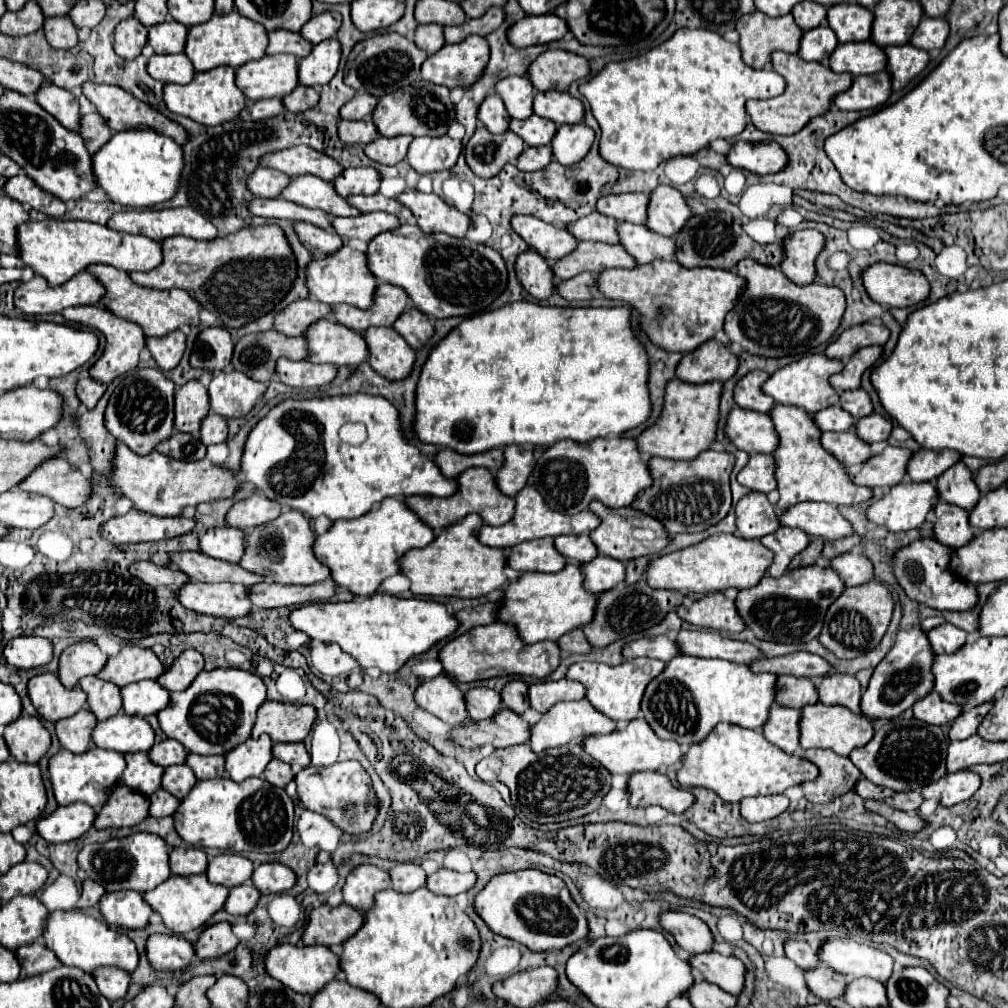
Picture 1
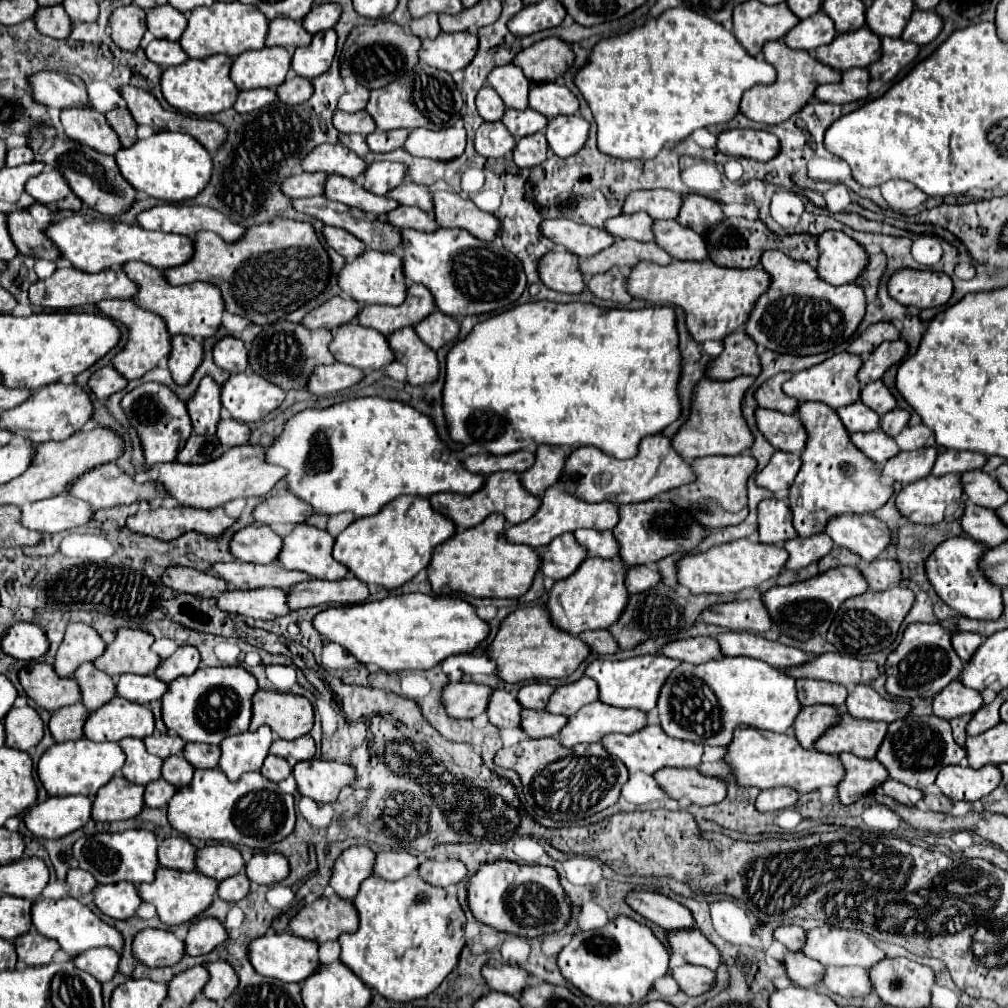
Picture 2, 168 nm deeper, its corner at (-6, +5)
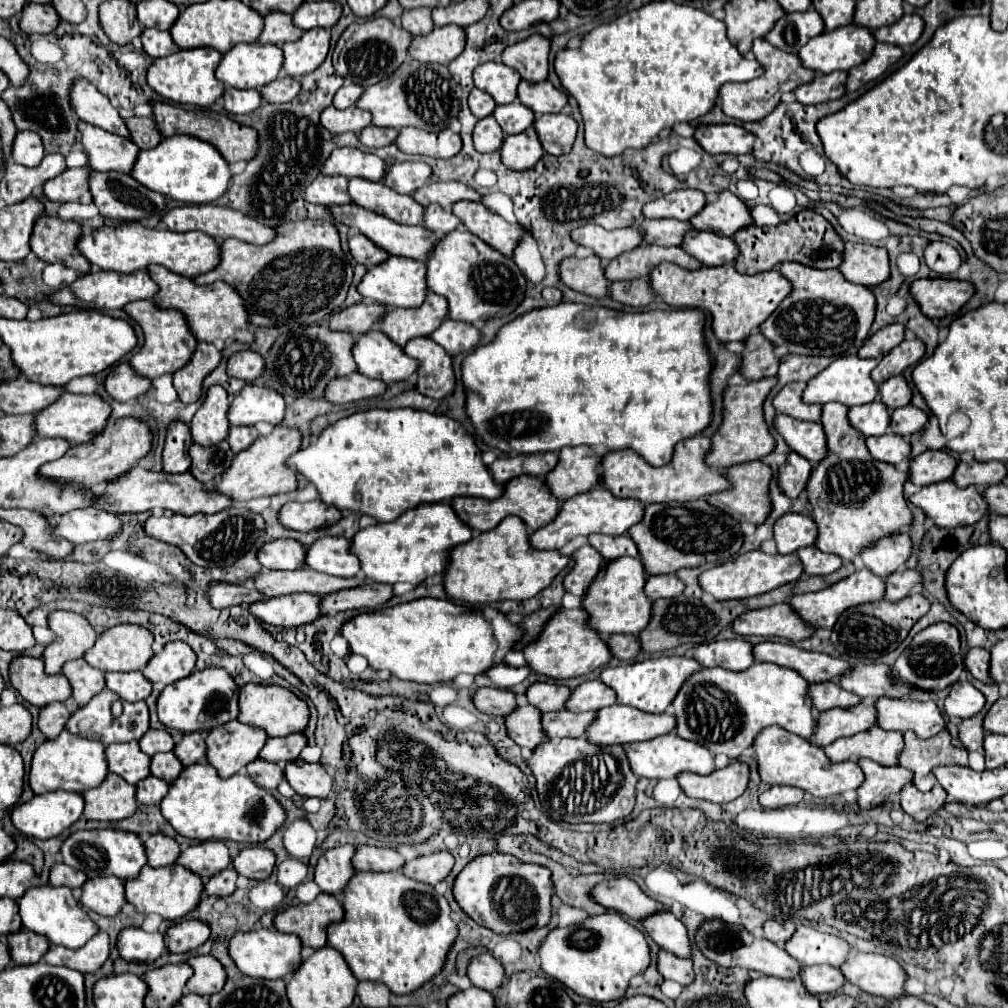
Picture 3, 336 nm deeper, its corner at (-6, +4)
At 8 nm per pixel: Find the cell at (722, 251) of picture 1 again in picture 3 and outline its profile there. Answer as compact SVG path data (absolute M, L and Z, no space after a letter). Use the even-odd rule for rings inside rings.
M800 210L794 218L788 222L782 222L778 226L750 226L742 228L734 242L740 248L740 256L736 258L734 266L742 274L758 274L766 270L774 270L782 262L800 262L810 268L818 270L830 270L838 268L842 264L842 248L844 240L836 234L834 226L814 210Z

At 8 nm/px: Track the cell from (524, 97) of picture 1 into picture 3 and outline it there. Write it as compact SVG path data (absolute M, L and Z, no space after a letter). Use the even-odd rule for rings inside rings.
M486 62L474 70L474 86L488 92L496 104L510 104L518 98L520 76L502 62Z

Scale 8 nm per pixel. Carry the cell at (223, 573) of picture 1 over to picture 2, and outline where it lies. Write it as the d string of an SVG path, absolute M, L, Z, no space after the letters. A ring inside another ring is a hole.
M214 563L212 573L222 577L234 589L258 589L258 587L278 587L288 589L294 583L308 581L310 575L302 571L288 571L276 563L258 565L258 563Z

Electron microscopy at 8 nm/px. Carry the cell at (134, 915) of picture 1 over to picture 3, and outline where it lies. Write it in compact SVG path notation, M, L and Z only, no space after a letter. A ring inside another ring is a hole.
M110 876L110 878L88 878L82 886L80 902L84 908L100 914L100 916L114 916L126 904L124 896L124 882Z

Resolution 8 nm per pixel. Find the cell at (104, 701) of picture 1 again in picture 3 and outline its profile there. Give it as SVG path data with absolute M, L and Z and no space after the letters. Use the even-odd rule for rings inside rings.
M76 658L64 664L62 674L68 678L72 686L72 698L78 704L86 704L92 696L96 696L104 684L104 672L92 668L84 658Z

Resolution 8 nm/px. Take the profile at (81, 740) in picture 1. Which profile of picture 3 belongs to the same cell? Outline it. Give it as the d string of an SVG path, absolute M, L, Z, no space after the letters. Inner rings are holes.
M62 702L48 704L40 710L38 728L46 738L56 738L64 730L64 724L66 724L68 716L70 716L70 710Z

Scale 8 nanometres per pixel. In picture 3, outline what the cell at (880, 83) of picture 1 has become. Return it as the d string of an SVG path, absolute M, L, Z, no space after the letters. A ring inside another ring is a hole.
M830 72L830 76L816 76L812 82L802 84L794 90L794 96L800 104L820 104L836 100L844 94L846 72Z

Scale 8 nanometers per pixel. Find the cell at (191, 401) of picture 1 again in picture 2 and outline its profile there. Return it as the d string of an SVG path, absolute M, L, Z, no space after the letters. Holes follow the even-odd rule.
M204 377L196 393L186 403L194 433L196 435L214 435L220 421L220 385L212 377Z

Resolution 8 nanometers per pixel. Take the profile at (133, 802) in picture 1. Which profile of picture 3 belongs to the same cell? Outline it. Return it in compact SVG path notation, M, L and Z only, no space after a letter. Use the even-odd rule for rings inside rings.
M108 774L98 788L90 788L82 794L84 818L118 822L132 816L138 808L136 788L126 784L118 774Z

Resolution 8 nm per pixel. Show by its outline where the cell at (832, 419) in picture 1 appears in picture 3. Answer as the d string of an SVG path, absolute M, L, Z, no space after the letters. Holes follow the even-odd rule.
M880 400L850 408L848 418L852 426L858 428L864 436L882 436L888 432L890 426L890 412Z

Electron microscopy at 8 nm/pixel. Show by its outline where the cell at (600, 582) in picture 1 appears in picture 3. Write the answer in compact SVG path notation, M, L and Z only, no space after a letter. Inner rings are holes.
M676 574L650 576L646 582L646 596L652 600L658 598L674 598L684 592L684 582Z

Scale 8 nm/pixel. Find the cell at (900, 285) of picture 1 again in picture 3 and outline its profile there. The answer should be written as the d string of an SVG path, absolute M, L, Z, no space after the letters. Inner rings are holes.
M924 278L916 280L910 286L912 296L922 308L922 314L928 318L944 318L956 316L960 308L974 296L976 288L972 282L948 280L948 278Z

